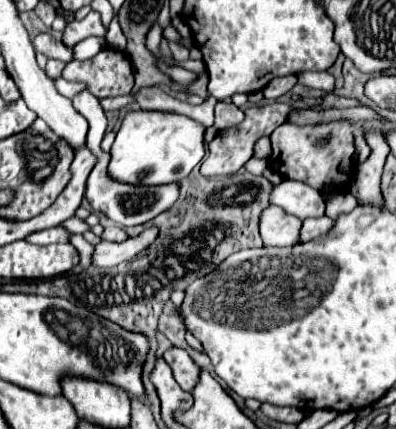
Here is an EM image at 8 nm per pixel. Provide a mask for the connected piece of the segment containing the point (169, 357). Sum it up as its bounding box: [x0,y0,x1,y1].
[163,348,199,390]

